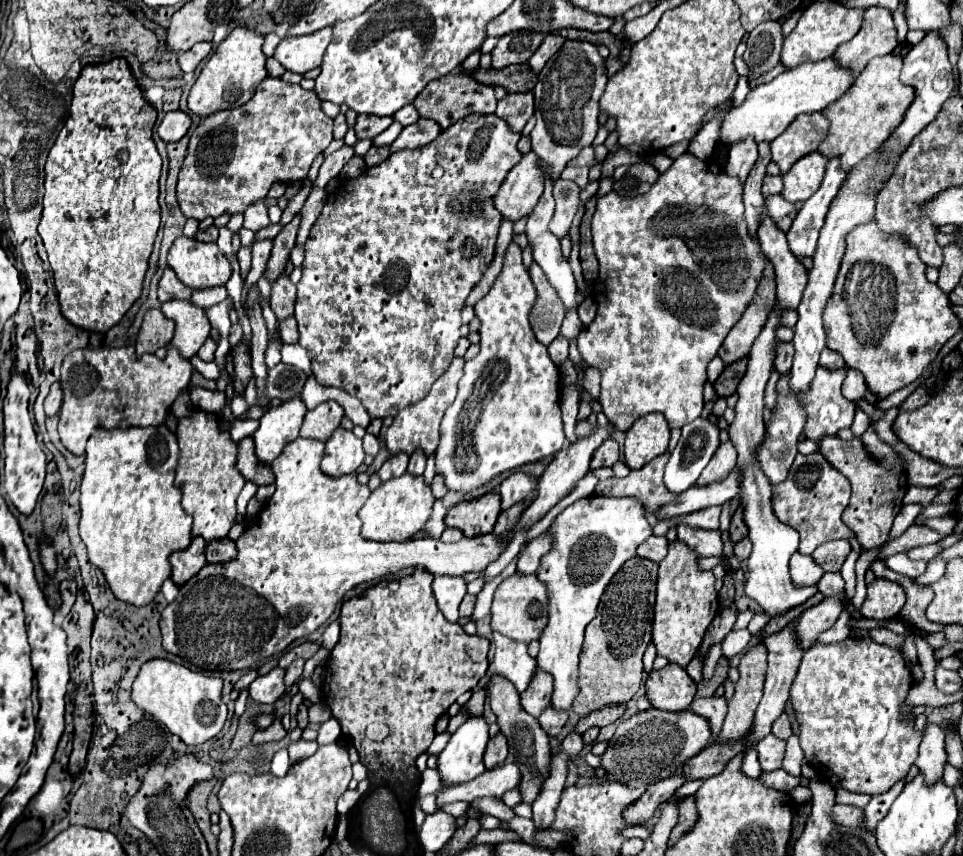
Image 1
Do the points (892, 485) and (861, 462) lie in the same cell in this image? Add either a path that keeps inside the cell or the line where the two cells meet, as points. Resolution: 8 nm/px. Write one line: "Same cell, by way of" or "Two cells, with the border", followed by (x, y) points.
Same cell, by way of (872, 480)

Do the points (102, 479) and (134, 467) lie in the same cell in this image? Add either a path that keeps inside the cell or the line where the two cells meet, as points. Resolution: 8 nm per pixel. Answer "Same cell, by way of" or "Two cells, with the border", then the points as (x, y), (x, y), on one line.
Same cell, by way of (109, 483), (122, 474)

